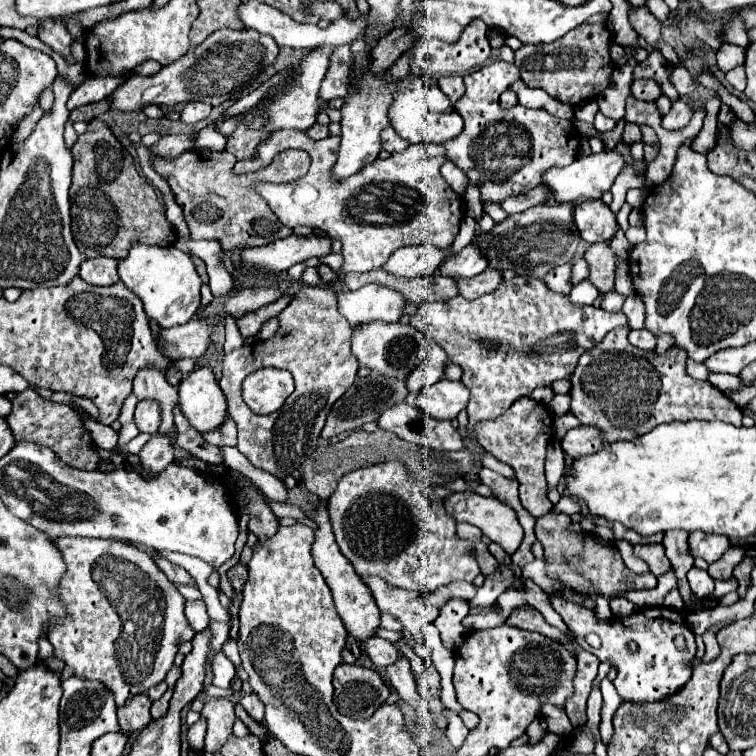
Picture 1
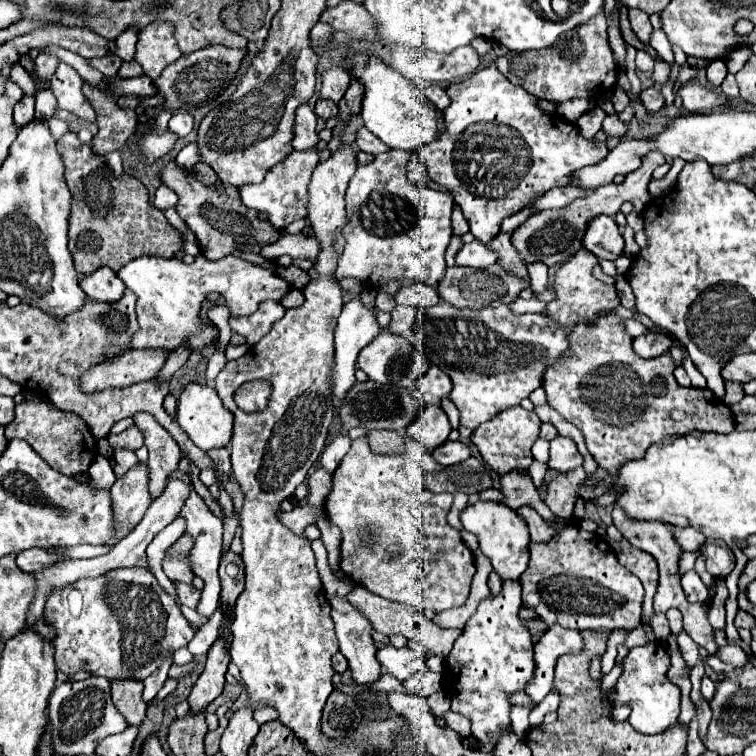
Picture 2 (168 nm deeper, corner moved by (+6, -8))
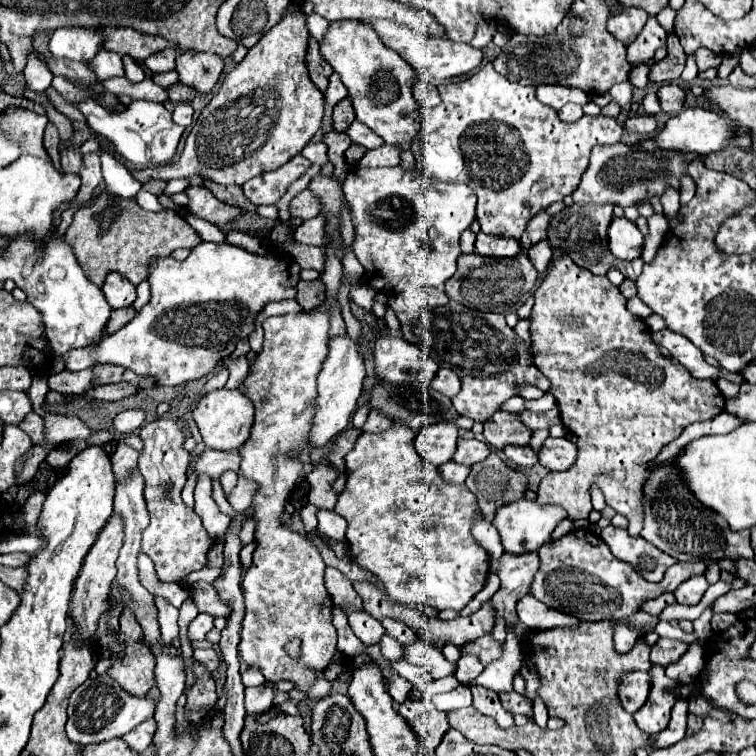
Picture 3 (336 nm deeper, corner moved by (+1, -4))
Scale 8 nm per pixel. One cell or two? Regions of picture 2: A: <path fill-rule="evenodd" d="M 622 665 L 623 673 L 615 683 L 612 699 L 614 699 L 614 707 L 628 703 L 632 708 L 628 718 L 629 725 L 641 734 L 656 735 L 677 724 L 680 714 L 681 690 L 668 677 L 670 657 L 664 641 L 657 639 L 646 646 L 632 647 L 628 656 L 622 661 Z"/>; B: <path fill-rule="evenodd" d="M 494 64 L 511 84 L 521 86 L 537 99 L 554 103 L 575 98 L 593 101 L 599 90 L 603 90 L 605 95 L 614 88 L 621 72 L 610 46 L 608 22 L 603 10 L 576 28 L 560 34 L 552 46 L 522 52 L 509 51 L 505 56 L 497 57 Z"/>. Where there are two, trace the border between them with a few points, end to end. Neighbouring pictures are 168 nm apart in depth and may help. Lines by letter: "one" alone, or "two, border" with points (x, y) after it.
A: one
B: one

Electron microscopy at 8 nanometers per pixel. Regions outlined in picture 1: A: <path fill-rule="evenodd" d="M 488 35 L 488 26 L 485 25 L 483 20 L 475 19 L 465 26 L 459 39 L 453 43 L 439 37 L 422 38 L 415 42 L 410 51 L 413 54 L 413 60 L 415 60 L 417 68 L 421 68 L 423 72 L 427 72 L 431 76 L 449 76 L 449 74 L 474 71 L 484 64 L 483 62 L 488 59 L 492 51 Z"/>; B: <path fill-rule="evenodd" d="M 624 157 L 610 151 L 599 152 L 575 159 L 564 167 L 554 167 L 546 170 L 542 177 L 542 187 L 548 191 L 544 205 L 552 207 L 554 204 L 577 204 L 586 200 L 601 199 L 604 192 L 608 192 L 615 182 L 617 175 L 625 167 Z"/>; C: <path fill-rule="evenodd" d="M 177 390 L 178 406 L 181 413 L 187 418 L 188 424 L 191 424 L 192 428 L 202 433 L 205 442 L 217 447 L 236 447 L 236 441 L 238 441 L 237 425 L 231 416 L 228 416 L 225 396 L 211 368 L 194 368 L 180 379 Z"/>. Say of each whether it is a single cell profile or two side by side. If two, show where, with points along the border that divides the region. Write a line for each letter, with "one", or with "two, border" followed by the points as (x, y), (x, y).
A: one
B: one
C: two, border (227, 414), (216, 427), (202, 433)

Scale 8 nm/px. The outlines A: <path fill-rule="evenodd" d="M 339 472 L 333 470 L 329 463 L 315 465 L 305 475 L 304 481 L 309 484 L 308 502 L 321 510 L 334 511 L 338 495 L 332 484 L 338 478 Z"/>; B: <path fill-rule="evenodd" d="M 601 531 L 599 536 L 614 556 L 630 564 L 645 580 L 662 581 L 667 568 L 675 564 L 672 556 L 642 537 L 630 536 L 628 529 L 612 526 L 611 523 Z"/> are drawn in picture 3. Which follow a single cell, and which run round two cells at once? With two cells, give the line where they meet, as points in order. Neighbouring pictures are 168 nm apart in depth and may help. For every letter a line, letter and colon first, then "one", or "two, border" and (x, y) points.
A: one
B: one

